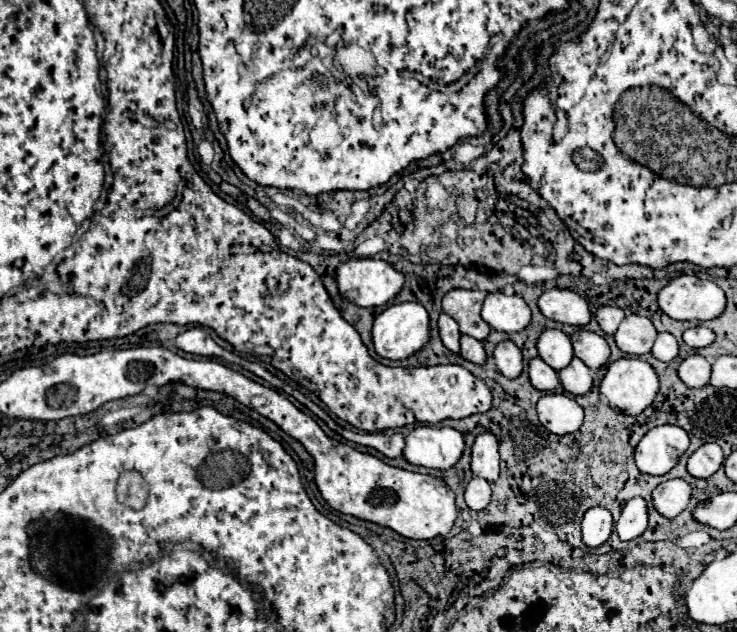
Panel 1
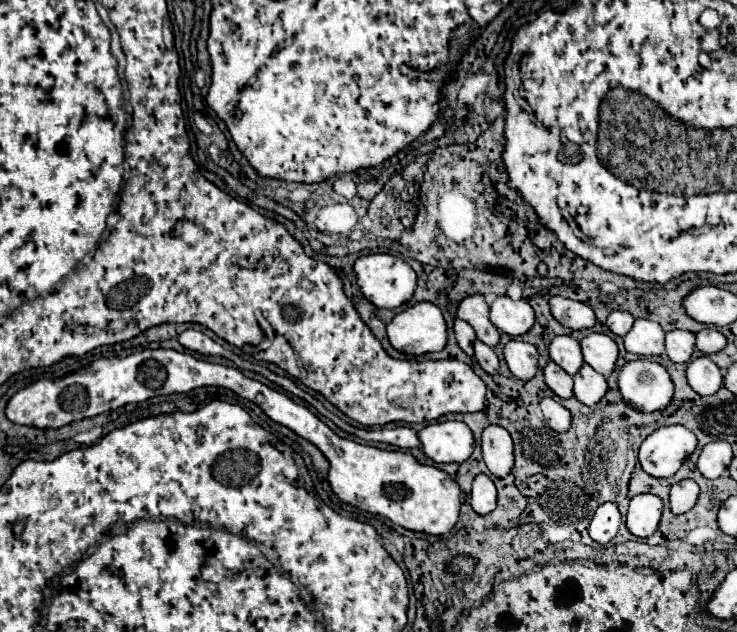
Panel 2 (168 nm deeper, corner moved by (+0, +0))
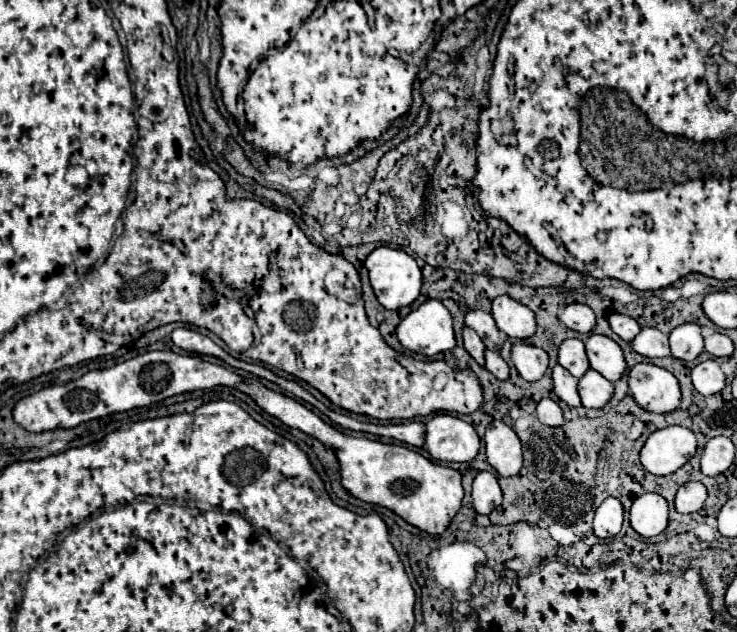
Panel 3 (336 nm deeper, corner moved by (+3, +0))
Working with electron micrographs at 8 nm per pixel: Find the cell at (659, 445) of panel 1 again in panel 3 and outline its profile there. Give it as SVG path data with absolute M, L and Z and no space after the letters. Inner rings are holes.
M667 426L653 432L641 448L641 464L655 476L679 470L697 450L695 434L683 426Z

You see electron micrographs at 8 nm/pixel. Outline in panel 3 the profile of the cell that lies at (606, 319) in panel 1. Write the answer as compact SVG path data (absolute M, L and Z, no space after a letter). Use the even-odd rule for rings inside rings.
M611 314L609 324L611 324L611 330L627 342L631 342L633 336L641 330L641 326L631 316L625 316L625 314Z

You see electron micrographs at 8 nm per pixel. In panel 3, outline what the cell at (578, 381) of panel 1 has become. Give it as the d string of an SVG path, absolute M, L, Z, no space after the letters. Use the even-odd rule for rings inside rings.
M587 370L583 374L583 378L579 378L579 396L581 396L581 404L585 408L601 408L605 406L611 396L613 396L613 384L609 380L605 380L599 372L595 370Z

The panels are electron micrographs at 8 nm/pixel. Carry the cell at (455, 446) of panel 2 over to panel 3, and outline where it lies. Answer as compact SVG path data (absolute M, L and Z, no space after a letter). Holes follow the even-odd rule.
M437 414L425 428L425 450L433 460L471 462L481 448L481 440L473 426L457 416Z

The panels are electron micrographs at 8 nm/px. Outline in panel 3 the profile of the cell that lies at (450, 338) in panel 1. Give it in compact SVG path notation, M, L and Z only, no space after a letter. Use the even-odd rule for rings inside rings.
M469 326L463 328L463 346L465 346L465 350L475 358L477 364L481 364L481 366L485 364L485 358L483 358L485 344L483 344L481 338L477 336L477 332L475 332L473 328L469 328Z

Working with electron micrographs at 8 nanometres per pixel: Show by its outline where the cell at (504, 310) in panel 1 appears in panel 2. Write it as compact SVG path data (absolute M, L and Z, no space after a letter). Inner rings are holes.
M498 296L490 306L490 322L510 336L526 334L534 326L534 310L526 300L510 300L508 296Z

